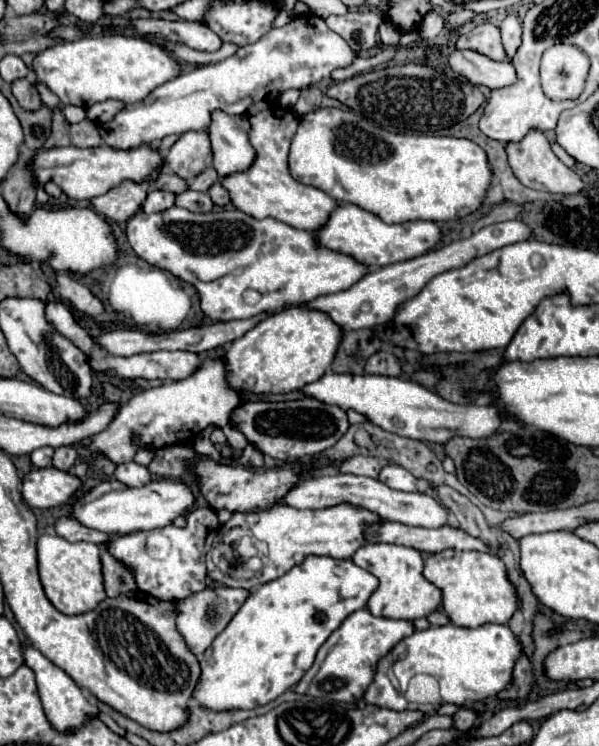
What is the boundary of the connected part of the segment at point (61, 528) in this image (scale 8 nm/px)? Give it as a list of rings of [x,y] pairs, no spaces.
[[[61,517],[57,521],[57,525],[55,525],[55,531],[57,531],[57,535],[61,535],[63,539],[67,539],[71,543],[75,543],[75,541],[91,541],[95,545],[105,545],[111,539],[107,533],[89,529],[89,527],[81,525],[81,523],[77,523],[71,517]]]

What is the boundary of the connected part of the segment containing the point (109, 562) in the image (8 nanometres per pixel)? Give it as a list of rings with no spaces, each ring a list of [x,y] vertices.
[[[101,551],[101,563],[103,563],[103,581],[107,597],[117,597],[121,593],[137,589],[131,571],[125,569],[121,563],[117,563],[117,559],[113,559],[107,551]]]

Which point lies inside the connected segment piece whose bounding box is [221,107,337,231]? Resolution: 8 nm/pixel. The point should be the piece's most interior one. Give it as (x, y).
(266, 189)

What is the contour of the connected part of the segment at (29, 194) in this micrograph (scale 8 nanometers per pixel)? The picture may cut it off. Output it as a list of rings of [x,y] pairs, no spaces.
[[[17,163],[11,175],[1,183],[1,195],[7,201],[11,213],[27,219],[35,207],[35,185],[29,171],[25,171],[25,163]]]

